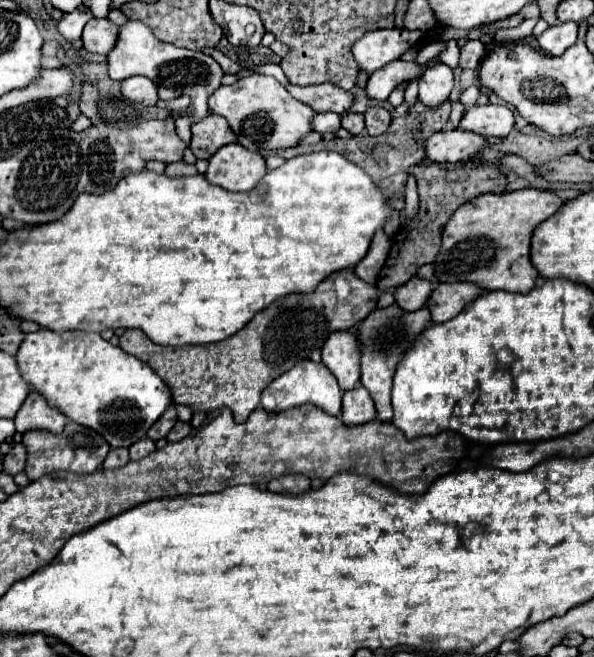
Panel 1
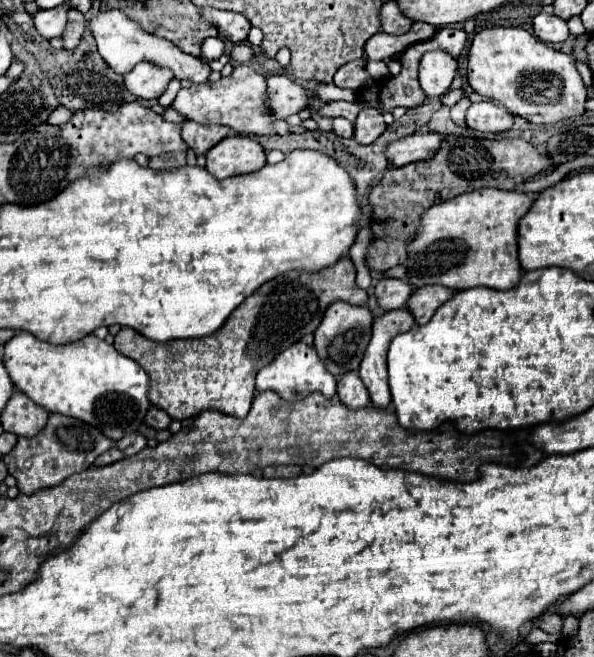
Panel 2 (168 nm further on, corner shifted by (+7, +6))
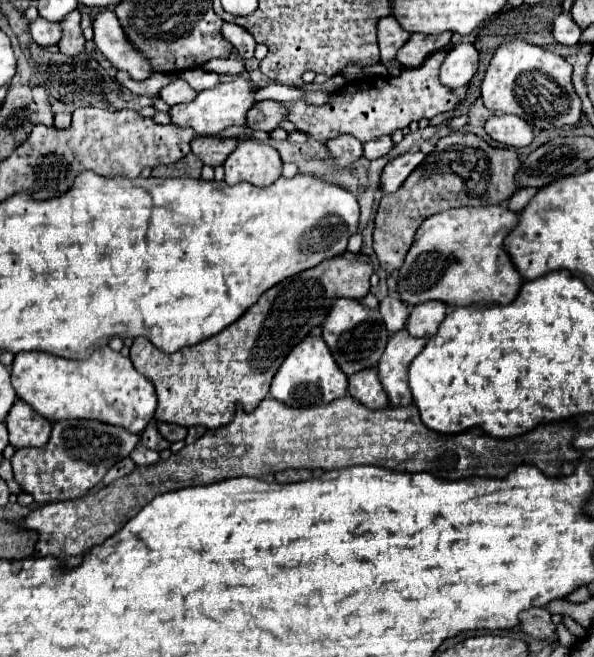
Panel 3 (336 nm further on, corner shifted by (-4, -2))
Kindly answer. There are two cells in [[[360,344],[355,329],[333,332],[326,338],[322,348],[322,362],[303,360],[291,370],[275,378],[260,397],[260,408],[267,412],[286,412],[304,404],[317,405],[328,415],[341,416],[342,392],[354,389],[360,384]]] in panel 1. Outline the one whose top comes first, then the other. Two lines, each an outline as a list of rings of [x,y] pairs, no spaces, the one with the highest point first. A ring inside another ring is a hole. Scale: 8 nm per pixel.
[[[355,329],[333,332],[322,348],[322,363],[335,375],[342,392],[360,384],[360,344]]]
[[[311,359],[299,362],[291,370],[271,381],[260,397],[260,408],[264,408],[267,412],[286,412],[286,409],[304,404],[317,405],[328,415],[334,417],[341,416],[342,390],[339,388],[335,375],[322,362],[316,363]]]

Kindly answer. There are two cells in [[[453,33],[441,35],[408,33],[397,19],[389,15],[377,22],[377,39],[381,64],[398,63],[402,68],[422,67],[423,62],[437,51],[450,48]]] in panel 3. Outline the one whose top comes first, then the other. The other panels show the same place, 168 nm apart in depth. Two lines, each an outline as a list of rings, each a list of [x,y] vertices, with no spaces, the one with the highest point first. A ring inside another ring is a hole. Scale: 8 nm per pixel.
[[[389,15],[379,20],[377,22],[377,39],[381,64],[395,63],[399,49],[403,48],[409,37],[410,33],[400,27],[395,17]]]
[[[449,31],[441,35],[412,33],[403,48],[399,49],[395,63],[400,64],[402,68],[422,67],[423,62],[431,55],[450,48],[451,37],[453,33]]]

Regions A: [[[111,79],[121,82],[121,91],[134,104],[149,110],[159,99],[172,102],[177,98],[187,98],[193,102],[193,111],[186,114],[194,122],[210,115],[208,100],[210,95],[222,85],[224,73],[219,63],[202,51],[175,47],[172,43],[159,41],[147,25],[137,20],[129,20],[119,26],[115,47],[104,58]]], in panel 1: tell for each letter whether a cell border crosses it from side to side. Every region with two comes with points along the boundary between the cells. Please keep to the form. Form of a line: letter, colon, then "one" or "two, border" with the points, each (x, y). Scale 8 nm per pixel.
A: two, border (121, 82), (127, 76), (142, 74), (157, 87), (157, 93), (160, 98)

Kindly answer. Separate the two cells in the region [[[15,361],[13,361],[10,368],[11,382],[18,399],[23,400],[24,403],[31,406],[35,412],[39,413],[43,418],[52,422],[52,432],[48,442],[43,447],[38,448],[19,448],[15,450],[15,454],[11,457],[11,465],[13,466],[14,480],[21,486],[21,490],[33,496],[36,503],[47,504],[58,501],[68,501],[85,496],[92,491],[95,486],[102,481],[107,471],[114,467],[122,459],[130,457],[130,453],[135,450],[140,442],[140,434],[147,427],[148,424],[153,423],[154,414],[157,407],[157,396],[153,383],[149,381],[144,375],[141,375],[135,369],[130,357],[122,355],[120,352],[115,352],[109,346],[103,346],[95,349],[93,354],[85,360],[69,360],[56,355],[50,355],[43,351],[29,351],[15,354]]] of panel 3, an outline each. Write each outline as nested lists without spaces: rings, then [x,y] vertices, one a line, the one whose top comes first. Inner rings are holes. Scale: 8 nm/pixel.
[[[109,346],[95,349],[85,360],[69,360],[43,351],[15,354],[10,368],[11,382],[18,399],[31,406],[49,422],[73,419],[92,419],[117,427],[127,428],[141,434],[148,424],[153,423],[157,407],[157,396],[153,383],[135,369],[130,357],[115,352]]]
[[[92,419],[52,422],[52,432],[43,447],[19,448],[11,457],[14,480],[36,503],[68,501],[85,496],[102,481],[107,471],[130,457],[140,442],[140,434]]]

